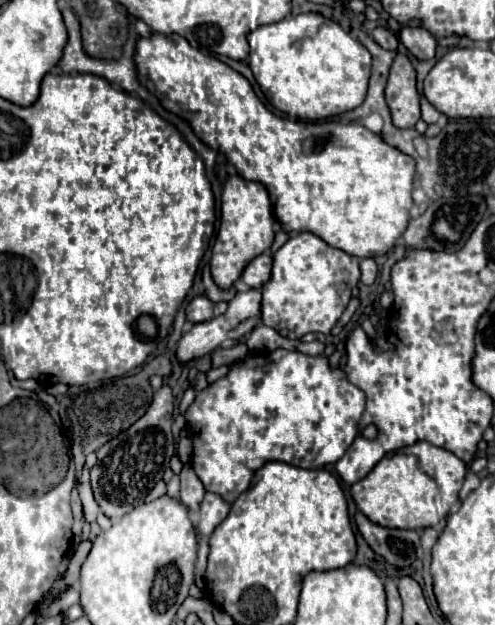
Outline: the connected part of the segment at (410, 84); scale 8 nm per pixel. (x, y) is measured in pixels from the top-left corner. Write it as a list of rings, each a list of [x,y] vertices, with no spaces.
[[[396,54],[392,66],[390,66],[390,76],[386,84],[386,102],[392,112],[392,122],[398,128],[412,128],[420,120],[420,104],[418,104],[418,90],[416,90],[416,70],[412,62],[408,60],[406,54]]]

